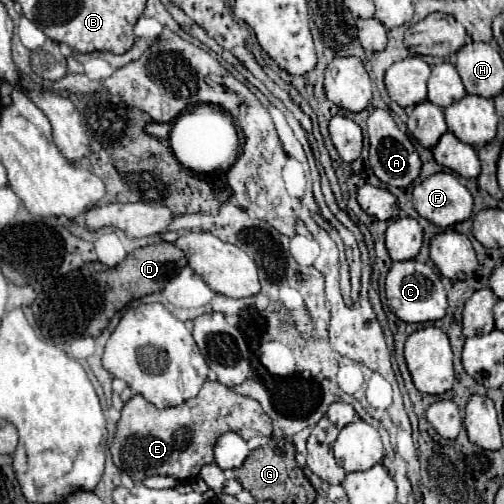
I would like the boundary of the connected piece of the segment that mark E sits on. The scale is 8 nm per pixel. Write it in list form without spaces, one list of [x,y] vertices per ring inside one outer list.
[[[207,381],[199,395],[191,399],[191,405],[181,403],[167,409],[157,409],[141,395],[133,395],[121,411],[117,433],[111,443],[111,453],[119,471],[131,475],[133,481],[161,475],[187,483],[199,475],[203,465],[215,461],[215,441],[225,431],[243,433],[245,439],[271,437],[273,425],[259,401],[239,395],[219,381]]]

